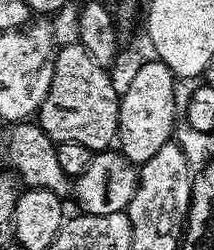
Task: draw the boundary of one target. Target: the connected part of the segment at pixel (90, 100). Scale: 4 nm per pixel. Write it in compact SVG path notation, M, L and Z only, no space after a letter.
M64 44L55 53L55 69L49 90L37 113L43 133L56 144L77 142L94 154L110 149L119 135L120 89L111 81L112 73L93 62L84 44Z

